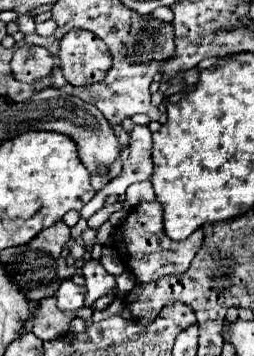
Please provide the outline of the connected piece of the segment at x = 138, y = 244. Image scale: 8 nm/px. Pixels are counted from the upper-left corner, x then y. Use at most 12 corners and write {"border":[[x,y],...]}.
{"border":[[161,204],[135,206],[115,230],[125,266],[141,282],[183,274],[201,228],[173,242]]}

